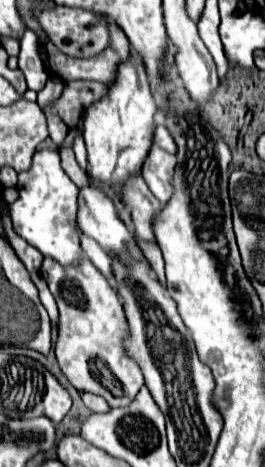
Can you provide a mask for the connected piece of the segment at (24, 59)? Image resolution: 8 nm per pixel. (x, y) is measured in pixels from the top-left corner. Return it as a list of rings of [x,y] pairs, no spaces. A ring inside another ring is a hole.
[[[28,29],[20,39],[18,56],[20,69],[24,74],[28,89],[40,91],[45,86],[49,73],[42,65],[42,57],[38,52],[38,39],[35,32]]]

